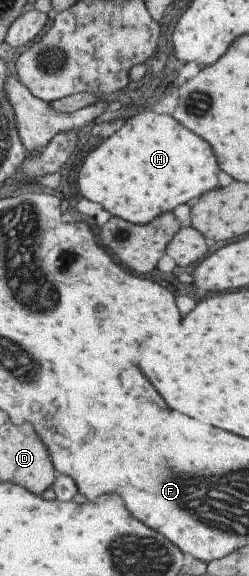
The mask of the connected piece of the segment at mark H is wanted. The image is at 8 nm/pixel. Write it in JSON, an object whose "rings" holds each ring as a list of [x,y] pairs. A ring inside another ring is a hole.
{"rings":[[[145,109],[125,120],[123,126],[95,147],[77,173],[77,189],[81,197],[99,203],[111,216],[117,216],[132,224],[146,224],[165,212],[172,212],[181,203],[192,203],[201,194],[215,189],[217,163],[211,147],[196,133],[183,127],[173,116],[156,114]]]}

